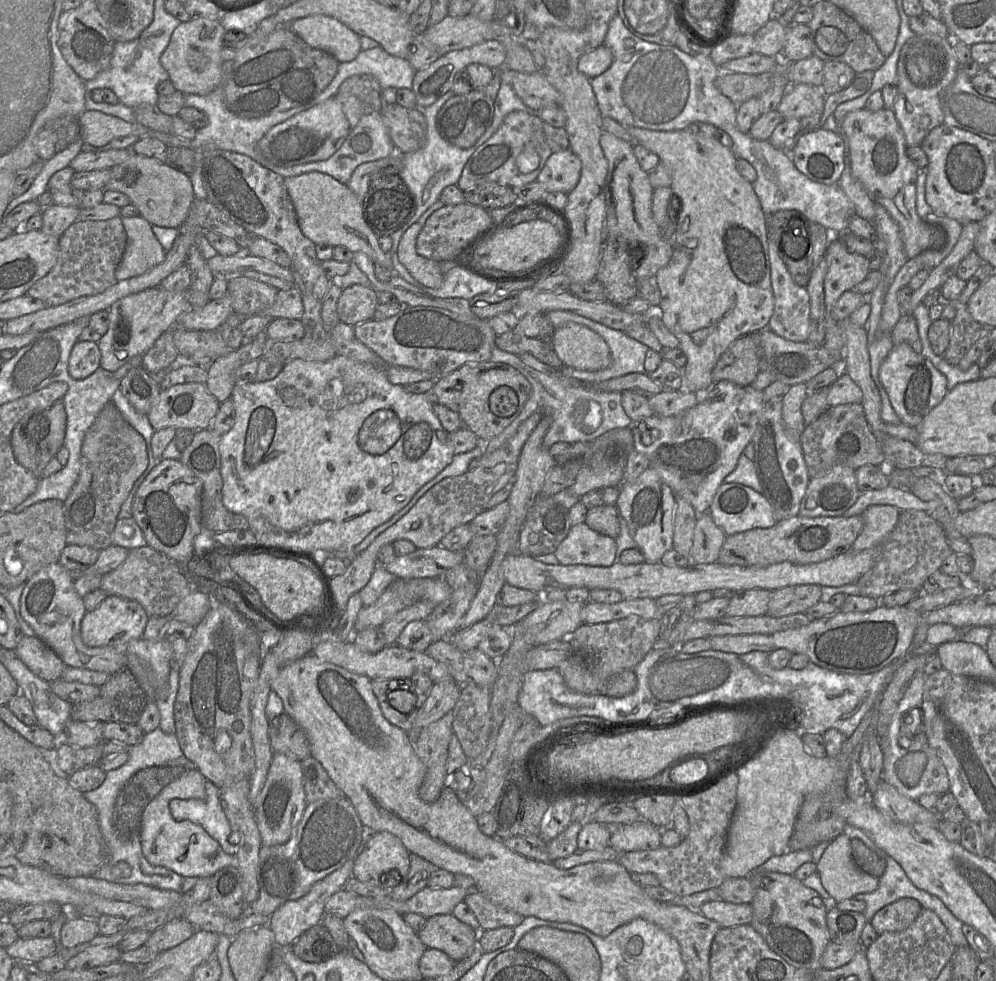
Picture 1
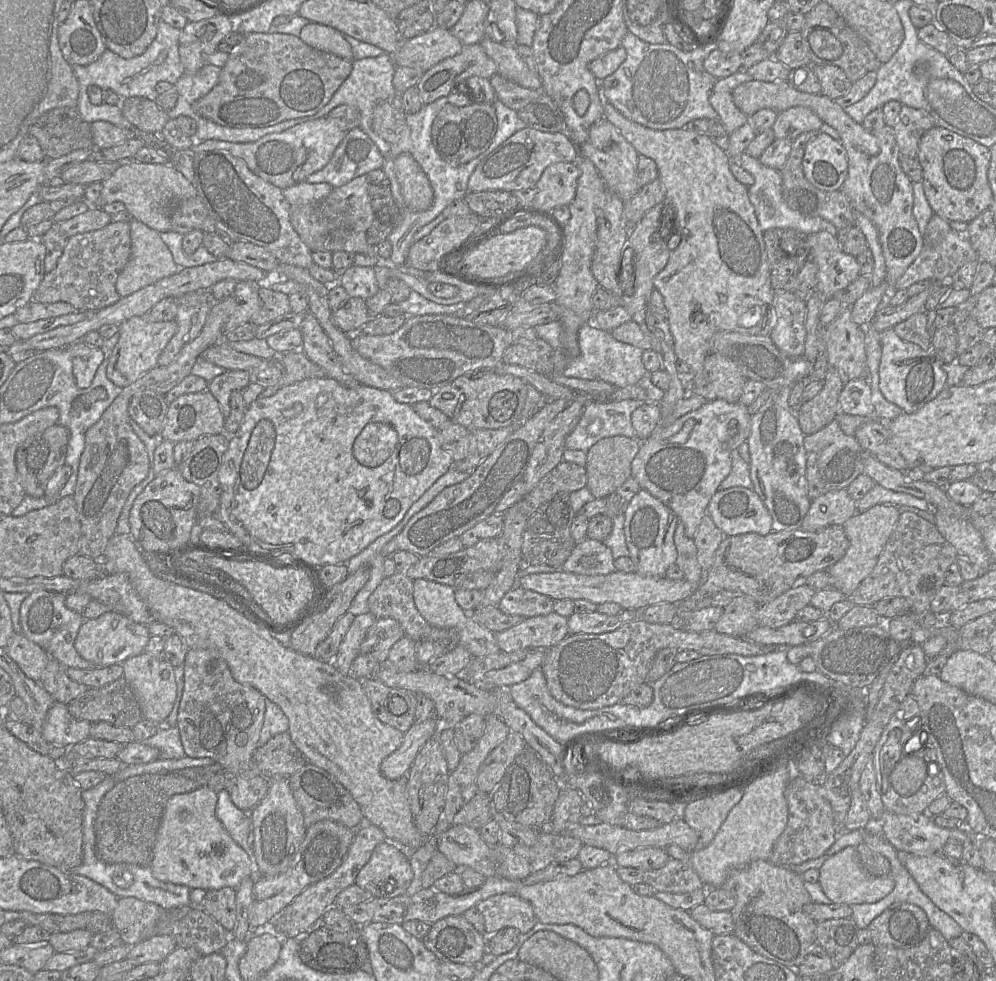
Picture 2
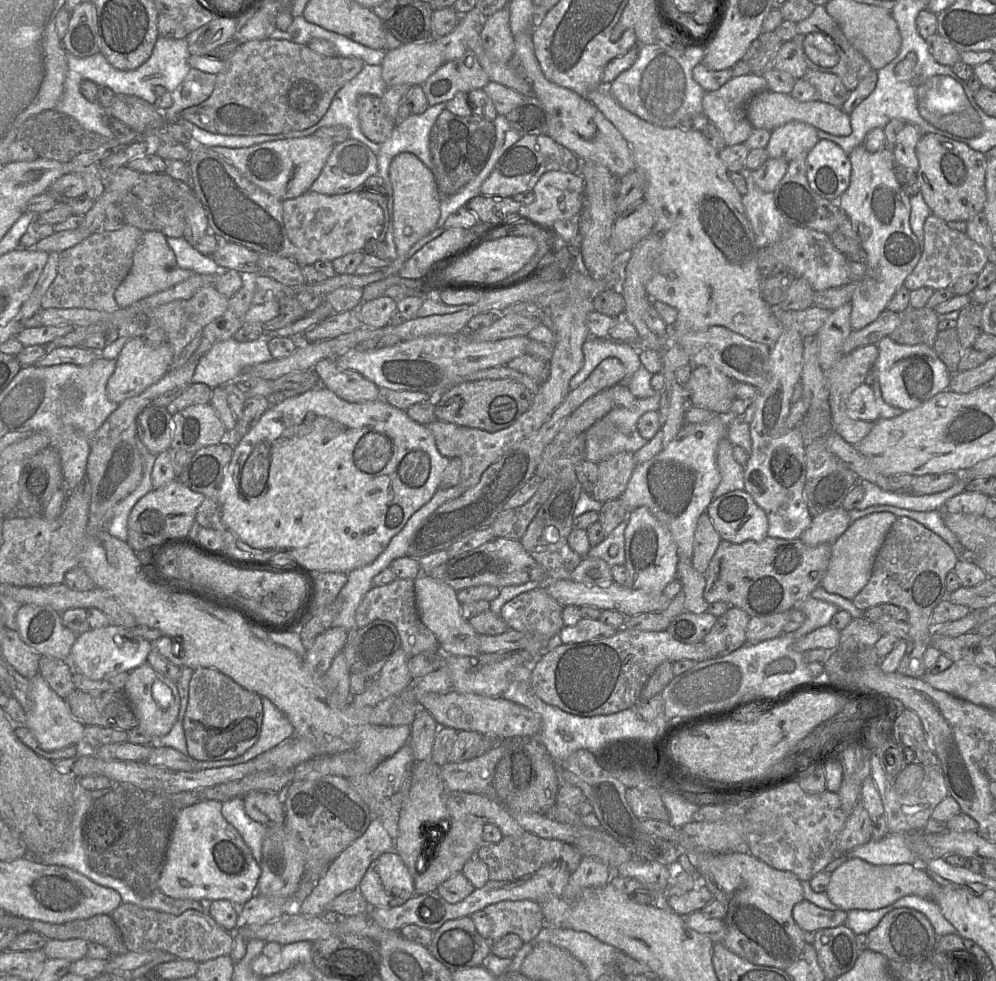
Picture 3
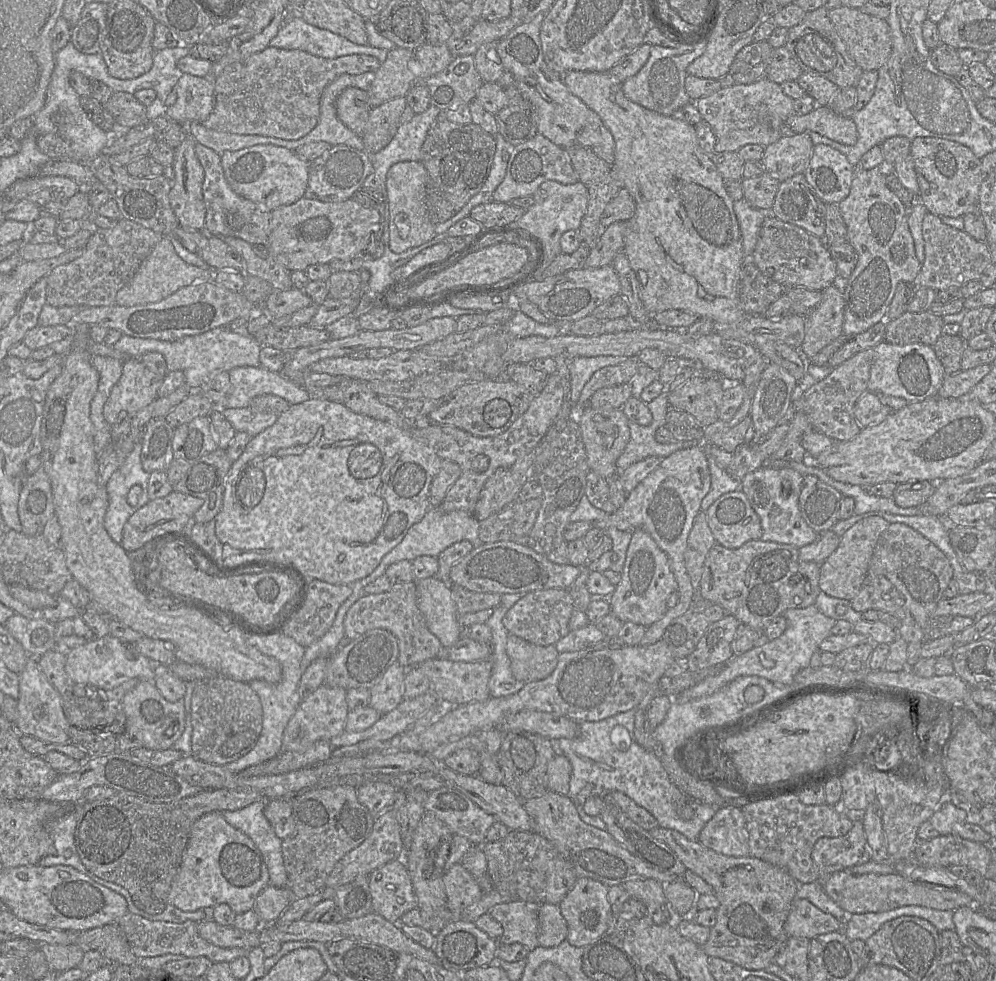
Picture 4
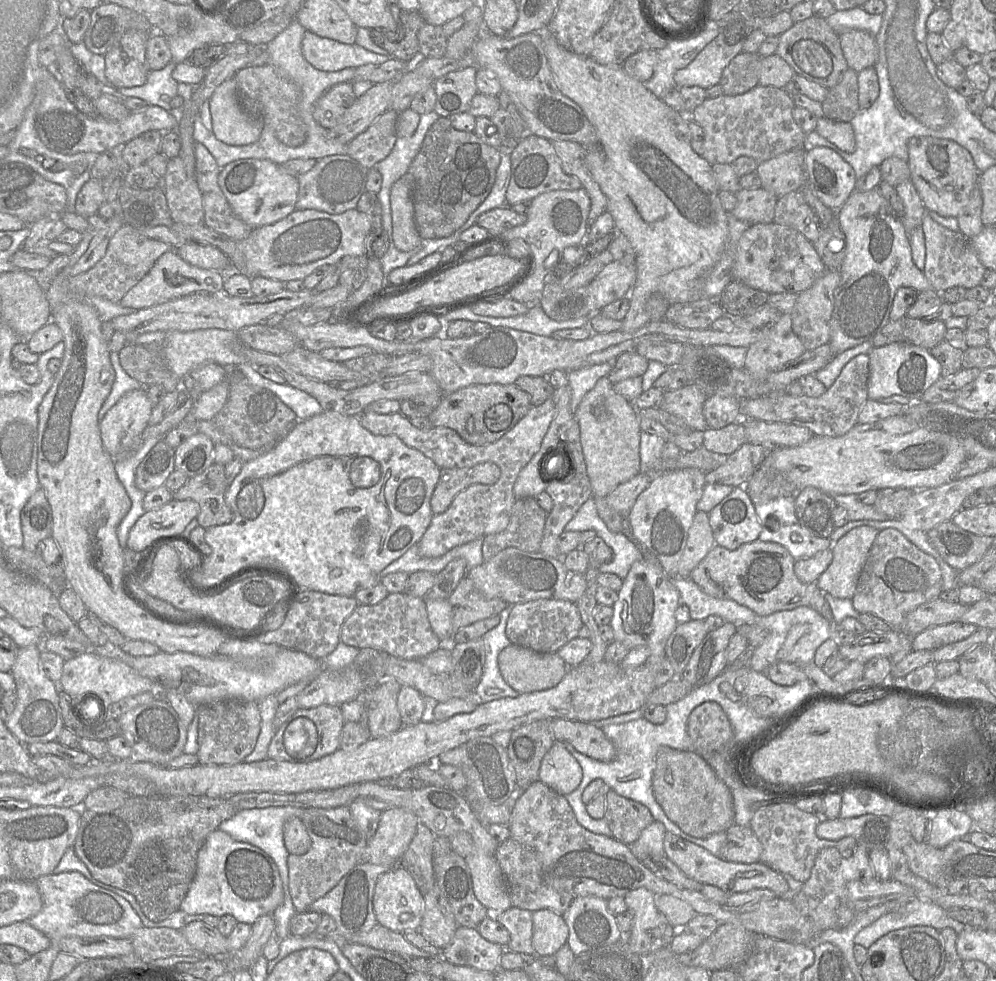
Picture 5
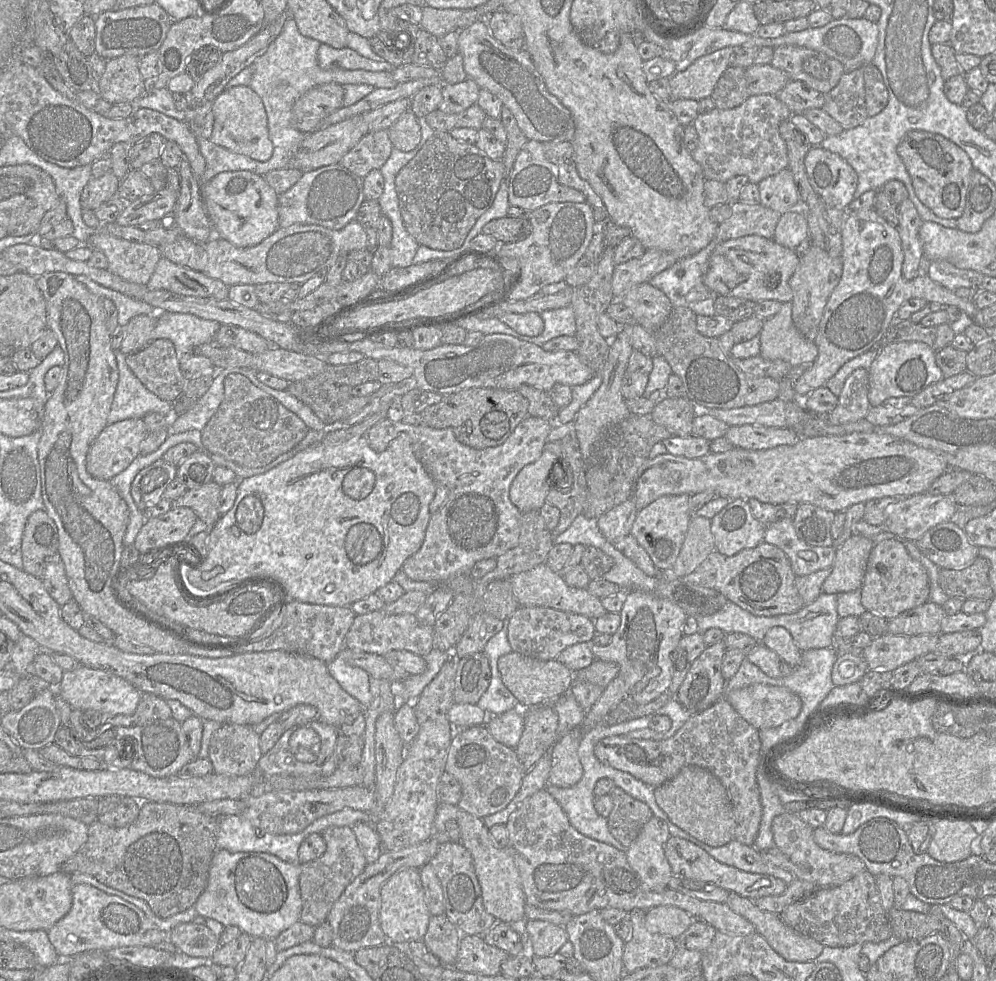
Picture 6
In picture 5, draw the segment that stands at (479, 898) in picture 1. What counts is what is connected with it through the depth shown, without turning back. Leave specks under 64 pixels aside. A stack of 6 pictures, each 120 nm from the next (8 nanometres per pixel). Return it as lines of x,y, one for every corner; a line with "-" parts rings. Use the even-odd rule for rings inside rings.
512,906
500,913
487,911
487,914
508,930
510,939
505,949
525,954
535,954
535,949
532,945
533,912

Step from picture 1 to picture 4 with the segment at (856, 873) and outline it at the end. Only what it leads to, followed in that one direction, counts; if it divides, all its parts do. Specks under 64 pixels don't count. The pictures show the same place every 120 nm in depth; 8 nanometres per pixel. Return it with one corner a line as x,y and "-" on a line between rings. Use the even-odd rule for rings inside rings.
861,874
853,875
845,885
840,900
840,906
847,914
862,914
870,912
885,912
907,905
924,906
936,910
956,910
965,906
974,906
974,901
965,893
950,890
938,891
922,883
911,881
904,874

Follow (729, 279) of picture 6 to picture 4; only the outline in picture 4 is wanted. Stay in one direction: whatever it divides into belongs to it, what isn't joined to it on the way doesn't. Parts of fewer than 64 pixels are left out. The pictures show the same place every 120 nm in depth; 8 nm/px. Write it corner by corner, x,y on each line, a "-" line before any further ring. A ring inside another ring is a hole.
773,214
765,218
762,223
753,260
765,276
786,289
804,287
809,290
822,291
839,281
836,264
823,239
799,226
786,223

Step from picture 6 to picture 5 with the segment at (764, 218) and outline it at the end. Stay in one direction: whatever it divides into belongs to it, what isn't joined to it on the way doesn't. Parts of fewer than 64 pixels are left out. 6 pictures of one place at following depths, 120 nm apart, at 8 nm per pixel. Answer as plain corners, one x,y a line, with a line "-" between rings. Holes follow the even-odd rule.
760,187
753,190
740,189
734,195
737,205
729,215
747,222
750,226
774,222
778,198
773,193

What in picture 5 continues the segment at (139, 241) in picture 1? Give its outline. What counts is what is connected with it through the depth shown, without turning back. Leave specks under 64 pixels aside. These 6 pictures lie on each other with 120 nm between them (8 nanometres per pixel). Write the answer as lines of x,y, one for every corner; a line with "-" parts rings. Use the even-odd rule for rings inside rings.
171,249
158,258
151,270
124,295
119,303
123,307
142,309
196,292
222,292
225,275
226,273
218,270
193,266

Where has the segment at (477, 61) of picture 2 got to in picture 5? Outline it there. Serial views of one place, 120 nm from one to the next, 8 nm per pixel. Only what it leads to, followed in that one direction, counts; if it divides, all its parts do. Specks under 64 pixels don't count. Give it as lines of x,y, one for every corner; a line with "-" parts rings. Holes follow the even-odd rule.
475,65
451,71
437,79
433,87
436,93
434,111
440,117
466,112
472,98
478,93

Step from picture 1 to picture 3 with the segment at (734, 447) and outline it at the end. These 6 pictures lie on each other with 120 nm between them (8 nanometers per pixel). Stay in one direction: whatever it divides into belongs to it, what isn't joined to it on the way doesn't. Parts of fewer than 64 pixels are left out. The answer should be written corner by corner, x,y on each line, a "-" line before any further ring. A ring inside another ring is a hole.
714,415
704,424
685,423
658,455
635,466
624,493
619,497
627,512
645,506
669,531
677,545
678,561
692,562
694,532
698,518
706,513
721,481
716,463
720,440
726,438
727,415

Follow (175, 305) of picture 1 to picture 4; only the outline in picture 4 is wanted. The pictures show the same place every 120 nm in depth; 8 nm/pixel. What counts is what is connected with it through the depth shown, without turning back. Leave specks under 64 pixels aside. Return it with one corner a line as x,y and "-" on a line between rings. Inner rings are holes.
126,358
122,362
122,375
103,408
107,423
114,426
152,403
158,398
164,378
150,371
140,358

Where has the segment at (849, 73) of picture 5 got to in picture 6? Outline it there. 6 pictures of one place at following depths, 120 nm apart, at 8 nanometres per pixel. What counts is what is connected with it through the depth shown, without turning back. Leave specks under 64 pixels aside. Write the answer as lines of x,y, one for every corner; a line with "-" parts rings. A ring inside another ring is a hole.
863,69
844,72
837,85
825,94
822,109
844,130
861,125
868,117

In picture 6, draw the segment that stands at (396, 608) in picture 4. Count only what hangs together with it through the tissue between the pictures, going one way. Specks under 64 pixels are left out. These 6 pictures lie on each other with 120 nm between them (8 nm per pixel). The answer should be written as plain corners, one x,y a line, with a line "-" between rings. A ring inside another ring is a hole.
383,609
356,615
346,634
344,647
367,653
385,655
401,650
425,656
433,649
433,627
421,624
413,614
388,614

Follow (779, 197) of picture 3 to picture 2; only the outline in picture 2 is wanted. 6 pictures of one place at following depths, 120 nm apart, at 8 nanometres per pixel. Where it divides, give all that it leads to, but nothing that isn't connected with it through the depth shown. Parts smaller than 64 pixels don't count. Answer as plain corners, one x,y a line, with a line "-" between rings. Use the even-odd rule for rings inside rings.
803,132
792,143
790,154
780,170
782,177
782,196
788,206
807,217
820,217
830,222
837,230
855,225
854,210
841,190
823,191
814,187
804,176
802,159
807,143
819,133

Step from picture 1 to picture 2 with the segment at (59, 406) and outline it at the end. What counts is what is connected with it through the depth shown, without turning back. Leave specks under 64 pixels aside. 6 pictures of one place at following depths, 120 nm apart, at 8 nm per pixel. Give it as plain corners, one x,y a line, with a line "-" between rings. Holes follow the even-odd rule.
56,423
35,434
16,451
16,467
26,495
45,495
50,477
65,465
69,430

